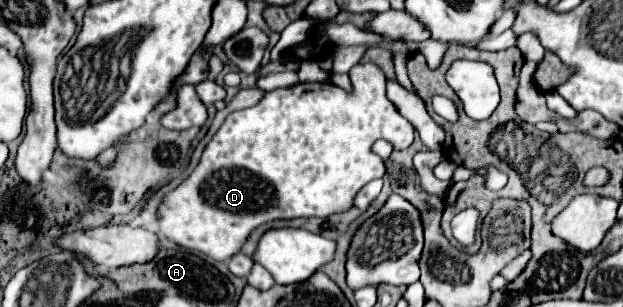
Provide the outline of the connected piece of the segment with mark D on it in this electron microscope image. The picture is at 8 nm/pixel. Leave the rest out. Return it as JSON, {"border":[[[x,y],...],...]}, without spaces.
{"border":[[[360,63],[356,67],[352,67],[350,71],[350,79],[352,79],[352,85],[354,85],[354,91],[352,95],[346,93],[344,89],[332,85],[332,83],[298,83],[294,87],[288,87],[288,89],[276,89],[276,91],[268,91],[264,93],[262,101],[250,109],[242,109],[242,111],[234,111],[226,117],[224,125],[218,129],[218,133],[212,137],[212,141],[206,145],[204,153],[202,153],[202,159],[198,163],[198,167],[194,169],[194,173],[178,187],[174,189],[172,193],[168,193],[164,197],[164,203],[160,205],[160,219],[158,219],[158,225],[160,225],[160,233],[164,237],[170,237],[174,239],[178,245],[182,247],[188,247],[188,249],[194,249],[194,251],[202,251],[206,255],[210,255],[212,259],[216,261],[228,261],[230,257],[234,257],[236,253],[242,251],[244,243],[248,241],[250,233],[264,225],[264,223],[272,223],[272,221],[280,221],[280,219],[298,219],[298,217],[316,217],[316,215],[334,215],[334,213],[344,213],[348,211],[350,207],[354,207],[354,197],[356,193],[366,185],[370,183],[372,179],[382,179],[384,177],[384,161],[372,153],[372,145],[378,141],[378,139],[388,139],[394,149],[404,149],[408,147],[412,141],[414,141],[414,127],[410,125],[410,121],[406,121],[404,117],[400,117],[400,113],[396,111],[396,107],[386,99],[386,77],[382,73],[380,67],[376,67],[374,63]]]}

